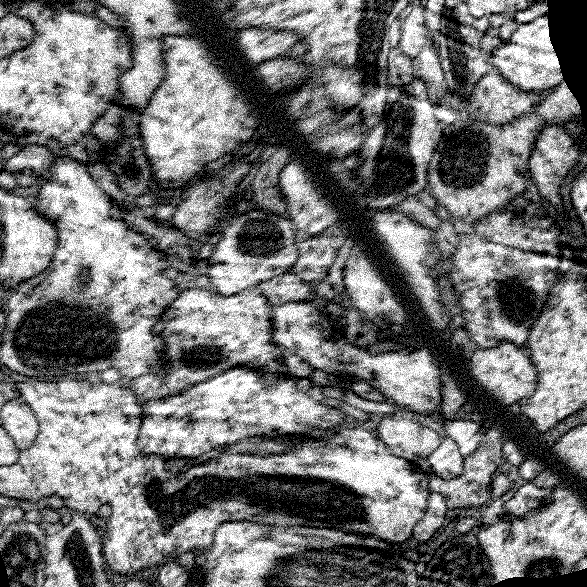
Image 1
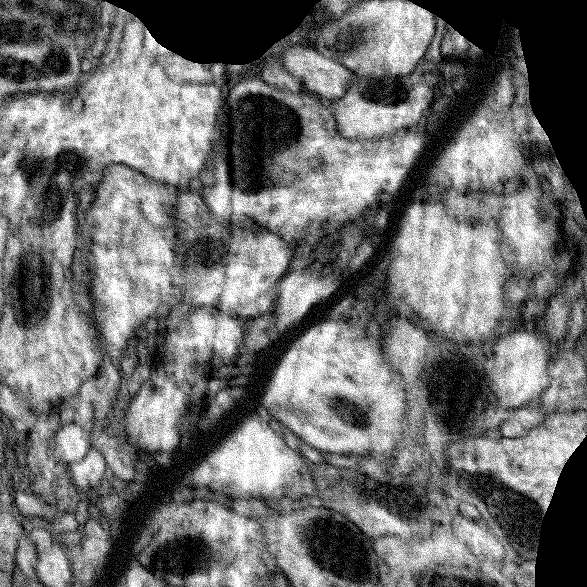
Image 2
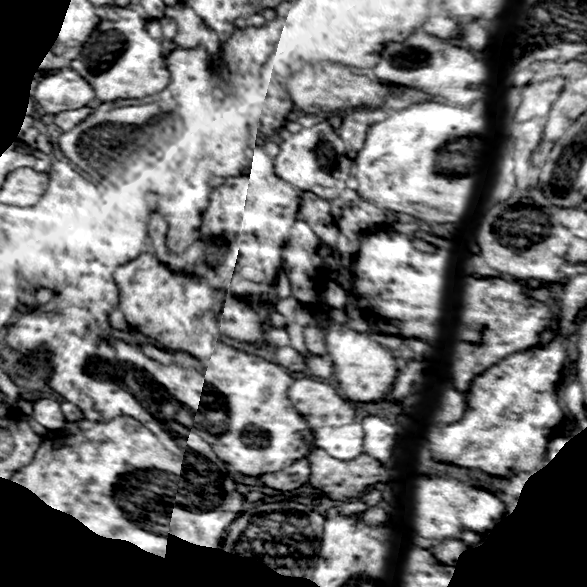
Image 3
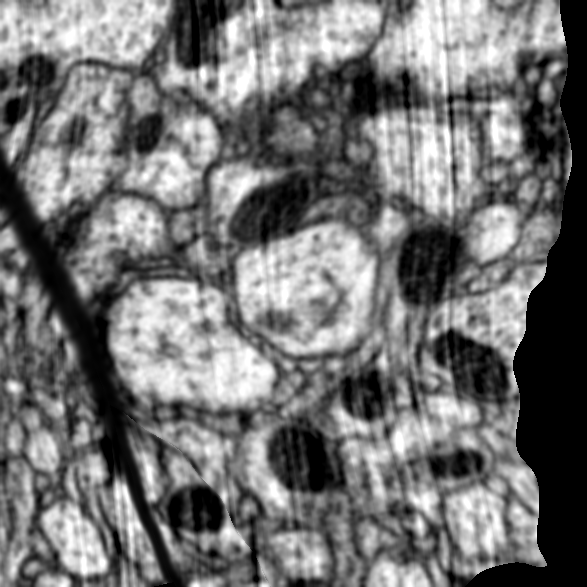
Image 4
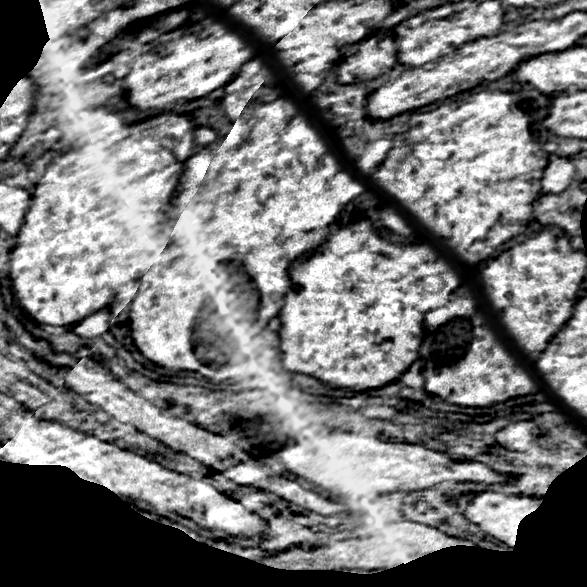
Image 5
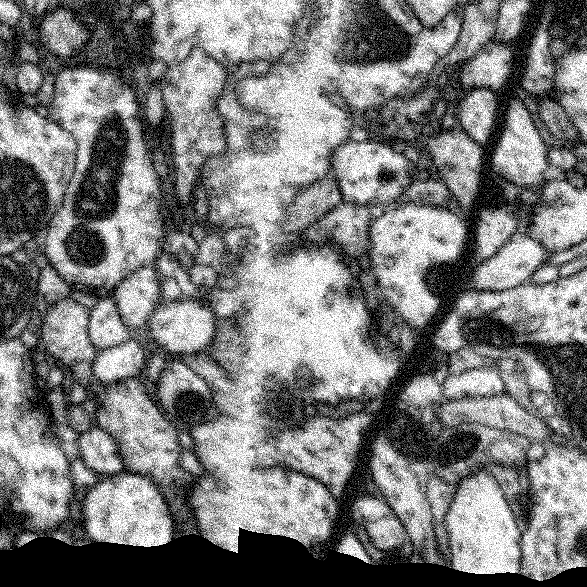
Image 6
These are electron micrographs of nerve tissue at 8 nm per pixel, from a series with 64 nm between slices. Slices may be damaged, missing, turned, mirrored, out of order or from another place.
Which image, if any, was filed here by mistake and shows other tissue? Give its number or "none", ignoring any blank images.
5

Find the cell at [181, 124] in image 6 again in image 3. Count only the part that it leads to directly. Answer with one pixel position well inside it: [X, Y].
[170, 310]

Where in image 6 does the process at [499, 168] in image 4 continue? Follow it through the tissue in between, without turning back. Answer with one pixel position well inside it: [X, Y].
[564, 158]

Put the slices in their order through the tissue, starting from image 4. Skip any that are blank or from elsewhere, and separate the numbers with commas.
4, 2, 1, 3, 6

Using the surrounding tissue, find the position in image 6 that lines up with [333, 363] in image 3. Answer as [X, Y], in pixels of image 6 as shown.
[183, 295]

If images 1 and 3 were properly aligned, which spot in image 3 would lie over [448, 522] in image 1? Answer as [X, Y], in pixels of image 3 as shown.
[301, 489]

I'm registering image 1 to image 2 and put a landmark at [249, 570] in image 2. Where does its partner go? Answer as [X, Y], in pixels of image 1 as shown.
[520, 232]

